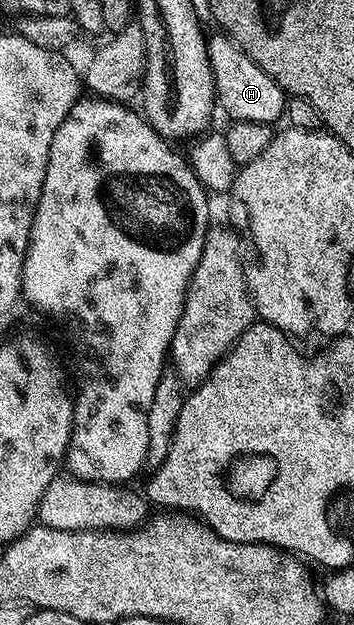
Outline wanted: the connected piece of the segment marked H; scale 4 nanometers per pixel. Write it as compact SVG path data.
M215 33L215 36L212 34L207 41L207 52L209 53L209 65L213 69L215 97L221 111L228 115L226 117L228 120L261 121L275 125L278 124L278 119L284 118L288 96L277 85L277 81L273 81L273 77L269 77L269 73L265 73L265 69L261 69L257 61L250 59L231 38L222 33Z

